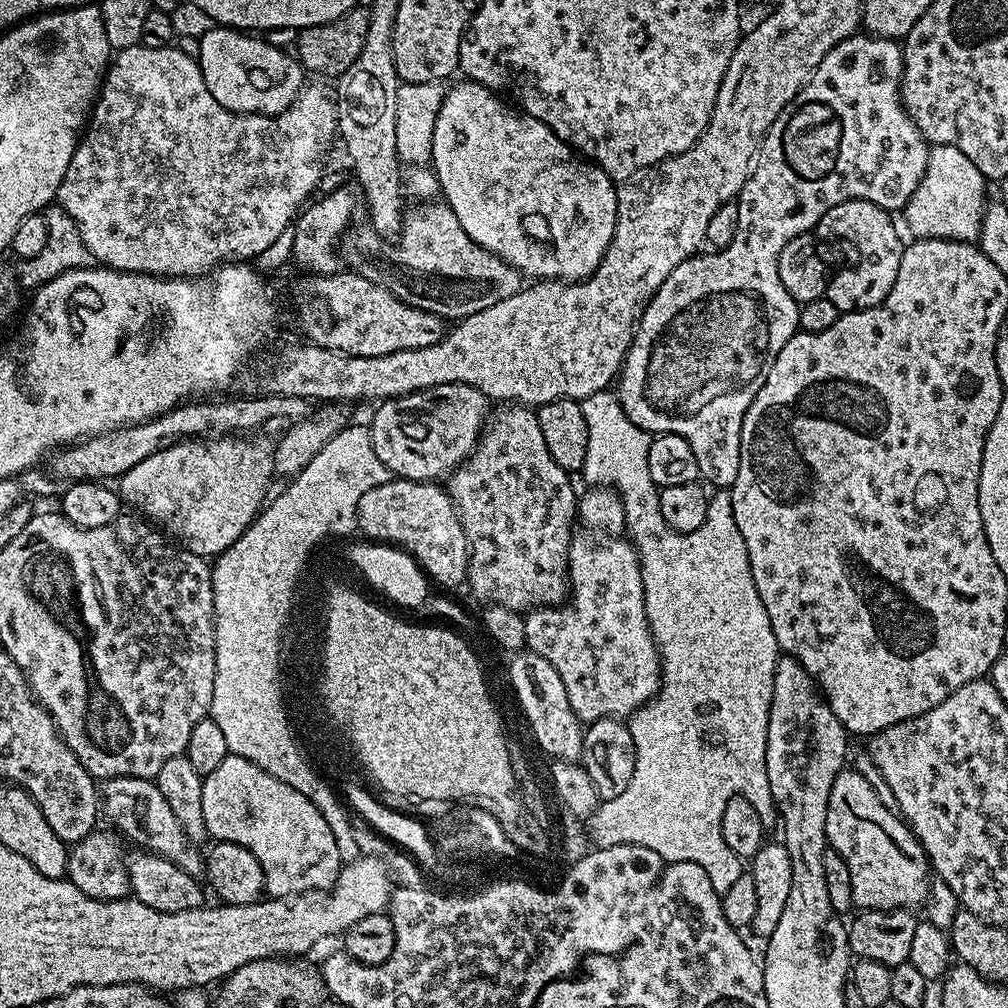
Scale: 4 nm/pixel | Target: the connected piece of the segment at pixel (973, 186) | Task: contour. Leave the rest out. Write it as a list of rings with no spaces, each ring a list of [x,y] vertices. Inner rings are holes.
[[[933,145],[922,182],[902,210],[902,217],[913,239],[956,240],[971,243],[979,239],[981,219],[987,207],[988,182],[968,155],[954,146]]]

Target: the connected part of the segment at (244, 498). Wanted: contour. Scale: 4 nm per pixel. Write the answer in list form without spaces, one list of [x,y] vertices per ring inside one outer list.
[[[251,439],[179,440],[177,444],[171,444],[166,450],[158,450],[158,454],[145,458],[143,462],[138,462],[138,466],[126,470],[126,474],[118,480],[120,499],[127,507],[129,504],[130,507],[137,508],[132,510],[159,526],[195,556],[215,558],[251,526],[266,503],[268,483],[274,480],[274,465],[269,449],[259,448],[248,440]]]

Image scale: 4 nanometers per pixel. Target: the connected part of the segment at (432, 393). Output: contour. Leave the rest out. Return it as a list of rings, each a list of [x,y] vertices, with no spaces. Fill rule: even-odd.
[[[439,384],[433,388],[423,388],[404,396],[396,396],[375,405],[376,413],[372,416],[372,424],[368,433],[374,446],[374,454],[388,468],[393,477],[402,480],[423,480],[434,482],[447,477],[456,471],[476,449],[481,431],[490,412],[490,401],[474,386],[465,384]]]

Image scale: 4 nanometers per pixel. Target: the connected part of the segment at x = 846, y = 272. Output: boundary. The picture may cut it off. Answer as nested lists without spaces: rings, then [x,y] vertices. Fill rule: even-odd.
[[[847,200],[829,210],[820,219],[819,227],[837,232],[852,251],[853,264],[833,275],[828,281],[827,297],[840,313],[855,312],[857,308],[872,308],[881,304],[898,278],[898,262],[902,262],[905,245],[900,244],[893,213],[865,200]]]

